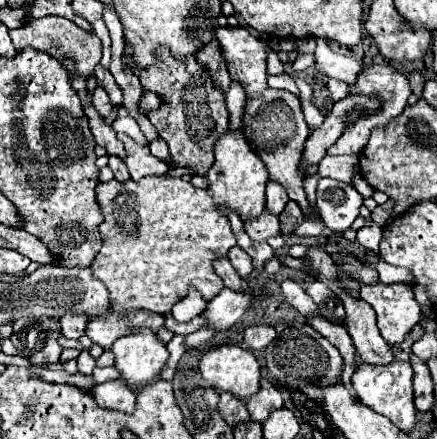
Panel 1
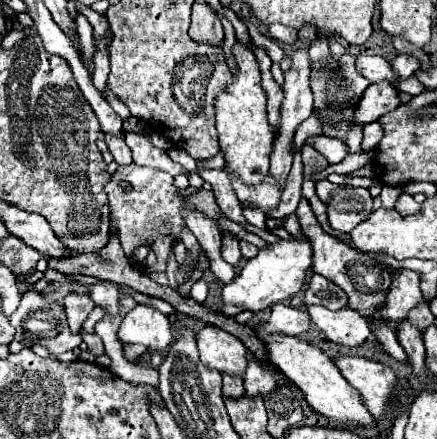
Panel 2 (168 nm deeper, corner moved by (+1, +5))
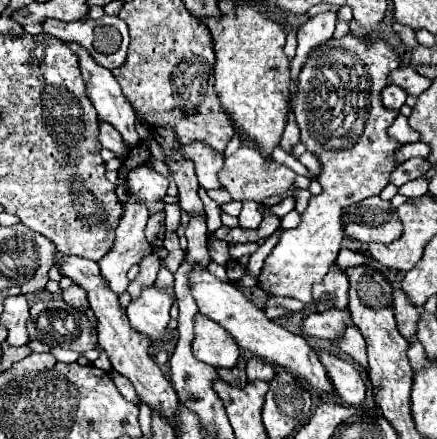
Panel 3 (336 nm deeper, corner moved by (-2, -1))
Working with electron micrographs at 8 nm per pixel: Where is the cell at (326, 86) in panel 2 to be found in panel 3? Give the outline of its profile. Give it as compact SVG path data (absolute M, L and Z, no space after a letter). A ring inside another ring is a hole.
M348 32L344 38L328 40L326 44L320 44L314 48L304 62L300 74L298 74L298 92L294 96L294 116L296 124L300 128L300 142L304 142L306 150L312 152L322 172L318 174L318 182L322 186L322 194L312 196L306 212L302 214L300 224L294 230L282 232L278 244L274 246L272 254L266 258L262 274L260 274L260 286L274 296L290 296L296 300L302 300L304 304L312 304L312 284L320 282L322 276L328 272L328 268L336 262L336 256L340 252L340 242L344 238L344 208L362 202L364 198L378 196L388 184L390 174L402 164L394 158L396 150L402 146L394 138L388 136L388 128L400 114L398 110L388 110L382 104L382 90L390 84L388 74L396 68L400 68L402 58L400 54L386 44L382 38L358 38L354 32ZM270 274L278 276L278 284L270 284Z

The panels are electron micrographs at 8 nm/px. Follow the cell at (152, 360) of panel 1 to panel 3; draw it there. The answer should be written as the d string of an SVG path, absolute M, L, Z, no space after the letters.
M154 284L146 286L142 294L126 308L128 320L138 332L148 336L150 340L162 338L166 334L166 324L170 322L168 312L172 304L174 298L168 292L158 290Z

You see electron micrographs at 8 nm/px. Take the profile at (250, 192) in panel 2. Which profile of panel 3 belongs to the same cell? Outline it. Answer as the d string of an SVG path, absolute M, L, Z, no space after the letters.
M242 144L236 154L232 154L230 158L224 160L224 168L220 170L218 178L220 178L222 188L226 188L234 200L238 200L238 202L244 202L244 200L262 202L268 196L284 194L288 188L292 188L294 176L296 174L288 166L278 164L270 158L264 158L256 148Z

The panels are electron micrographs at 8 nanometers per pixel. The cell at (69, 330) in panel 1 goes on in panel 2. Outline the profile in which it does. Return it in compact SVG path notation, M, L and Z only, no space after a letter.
M69 294L65 298L65 314L67 314L67 322L69 322L69 330L73 334L81 332L81 324L85 322L85 318L89 316L89 312L93 310L93 300L89 296L77 296L77 294Z

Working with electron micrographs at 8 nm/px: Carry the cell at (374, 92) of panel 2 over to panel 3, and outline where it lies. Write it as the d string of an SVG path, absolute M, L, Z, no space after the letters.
M390 84L388 88L384 88L384 94L382 94L382 102L386 108L392 108L392 110L400 110L402 104L406 102L408 98L408 92L402 90L400 86L396 84Z

